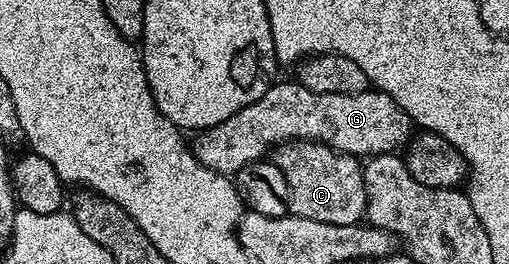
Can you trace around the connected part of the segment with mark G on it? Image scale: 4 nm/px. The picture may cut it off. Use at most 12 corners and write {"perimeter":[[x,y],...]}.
{"perimeter":[[277,80],[203,130],[196,158],[235,175],[289,141],[367,159],[414,118],[379,91]]}

